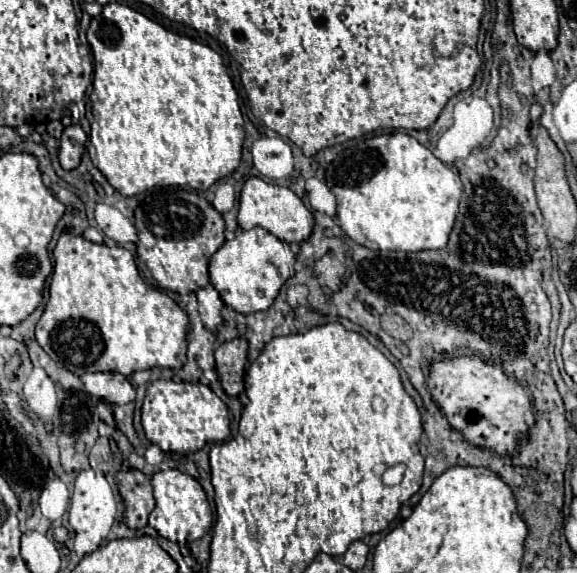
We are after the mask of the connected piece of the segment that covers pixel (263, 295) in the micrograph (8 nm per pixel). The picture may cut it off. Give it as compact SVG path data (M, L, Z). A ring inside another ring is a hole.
M255 227L249 231L239 231L231 241L223 243L223 247L211 257L209 277L211 285L217 289L225 305L247 315L265 311L273 305L279 289L295 274L295 262L296 255L290 245L279 241L263 227Z

